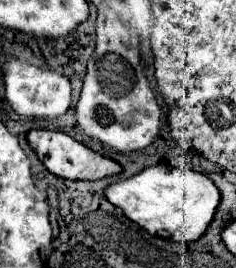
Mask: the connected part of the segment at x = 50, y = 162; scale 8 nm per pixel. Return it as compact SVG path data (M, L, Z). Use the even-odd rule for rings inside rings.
M36 129L28 133L28 145L34 149L34 153L38 155L38 159L44 163L44 167L54 173L56 177L62 179L76 179L76 181L96 181L102 177L112 177L118 175L122 171L122 167L108 157L102 157L100 153L88 149L86 145L74 141L72 137L68 137L62 131L44 131L44 129Z

